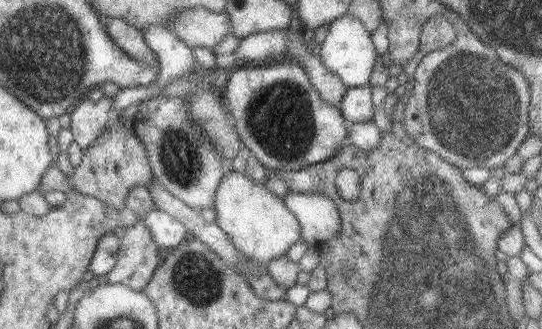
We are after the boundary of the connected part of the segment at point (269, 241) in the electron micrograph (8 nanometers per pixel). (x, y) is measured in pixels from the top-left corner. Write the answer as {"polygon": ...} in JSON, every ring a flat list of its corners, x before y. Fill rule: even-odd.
{"polygon":[[226,173,214,194,214,223,230,237,234,249,256,263,267,263,282,257,300,239,300,225,296,217,260,182,251,181,240,173]]}

